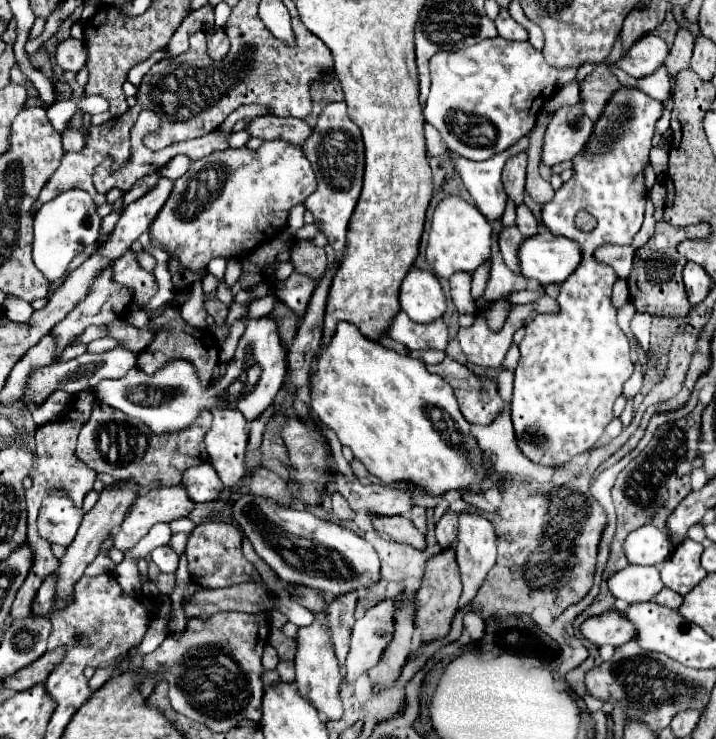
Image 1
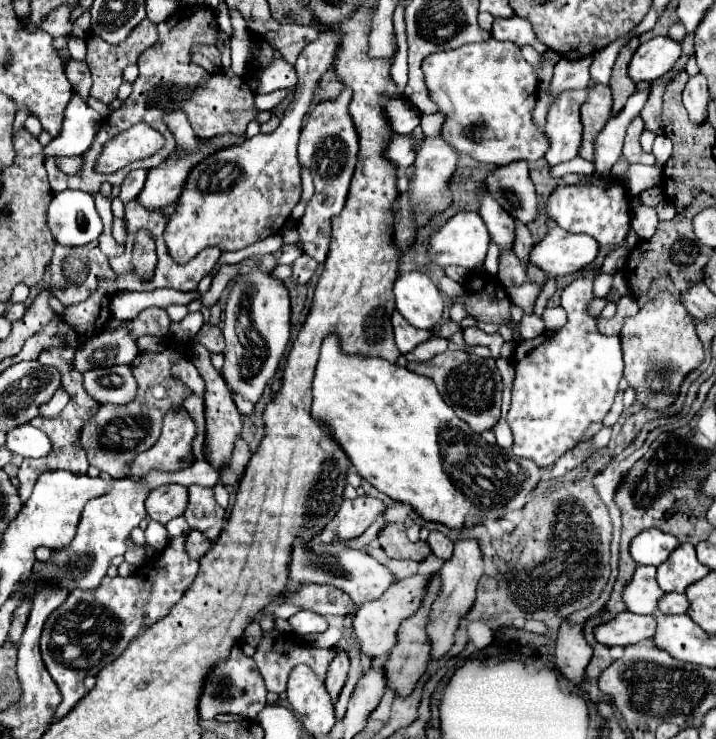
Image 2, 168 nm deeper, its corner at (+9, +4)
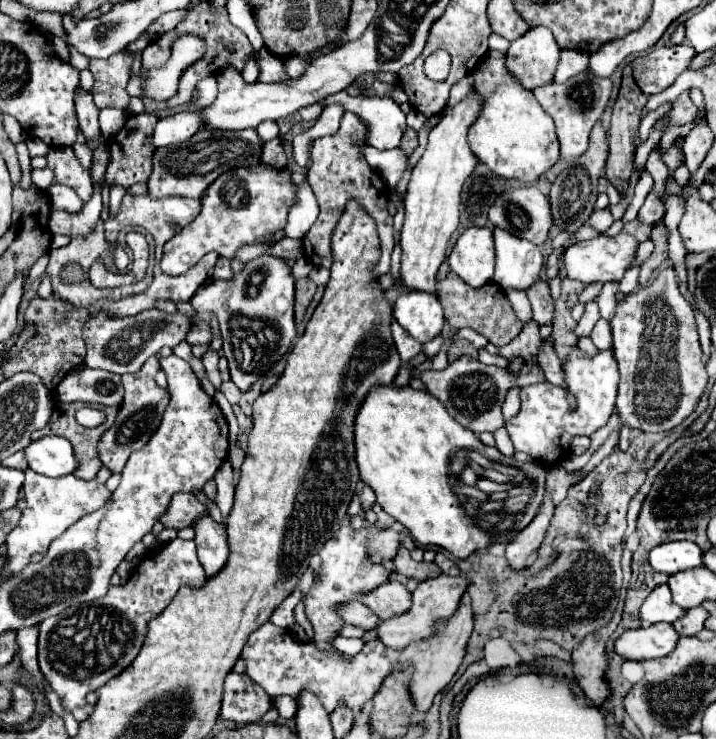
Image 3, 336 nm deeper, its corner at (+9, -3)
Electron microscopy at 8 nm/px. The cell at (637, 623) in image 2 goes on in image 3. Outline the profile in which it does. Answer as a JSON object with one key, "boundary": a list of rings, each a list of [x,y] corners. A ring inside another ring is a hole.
{"boundary":[[[653,624],[623,632],[615,642],[615,652],[627,660],[665,658],[677,646],[679,634],[671,624]]]}

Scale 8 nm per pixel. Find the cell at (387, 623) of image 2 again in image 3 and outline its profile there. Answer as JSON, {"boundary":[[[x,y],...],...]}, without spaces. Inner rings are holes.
{"boundary":[[[441,574],[439,578],[431,578],[431,580],[419,582],[415,592],[413,592],[413,606],[411,606],[411,610],[405,612],[403,616],[379,622],[379,626],[375,628],[379,632],[379,640],[385,646],[389,646],[389,648],[403,650],[409,642],[423,640],[423,638],[433,638],[435,636],[435,624],[443,622],[443,620],[449,620],[457,612],[461,596],[467,592],[469,584],[471,584],[471,580],[467,580],[463,576],[451,578],[451,576],[445,576],[445,574]]]}

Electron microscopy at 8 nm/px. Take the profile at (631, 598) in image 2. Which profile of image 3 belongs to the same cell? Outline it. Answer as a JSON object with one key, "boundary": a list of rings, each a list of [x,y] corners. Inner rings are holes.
{"boundary":[[[667,584],[657,586],[641,606],[643,626],[651,626],[651,624],[659,624],[659,622],[673,624],[683,614],[685,614],[685,610],[677,608]]]}

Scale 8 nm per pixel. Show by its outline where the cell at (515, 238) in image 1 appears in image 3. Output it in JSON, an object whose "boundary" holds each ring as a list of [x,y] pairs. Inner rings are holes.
{"boundary":[[[507,290],[507,298],[511,300],[511,306],[517,314],[517,318],[525,324],[525,322],[531,322],[533,320],[533,314],[531,314],[531,304],[527,300],[527,294],[525,292],[517,292],[517,290]]]}

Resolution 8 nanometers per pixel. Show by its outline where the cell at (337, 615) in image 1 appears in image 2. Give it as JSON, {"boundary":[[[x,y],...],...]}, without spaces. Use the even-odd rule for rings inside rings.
{"boundary":[[[335,645],[337,649],[337,657],[333,657],[333,661],[329,663],[329,673],[325,677],[325,685],[327,685],[327,693],[331,695],[331,699],[335,701],[337,695],[341,693],[341,687],[347,679],[347,669],[349,669],[349,657],[343,649],[339,649],[339,645]]]}

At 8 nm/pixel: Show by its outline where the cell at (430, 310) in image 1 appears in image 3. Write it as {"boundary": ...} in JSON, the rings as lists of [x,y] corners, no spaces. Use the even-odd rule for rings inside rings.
{"boundary":[[[403,292],[393,308],[395,320],[421,344],[439,336],[443,328],[443,306],[435,294]]]}

